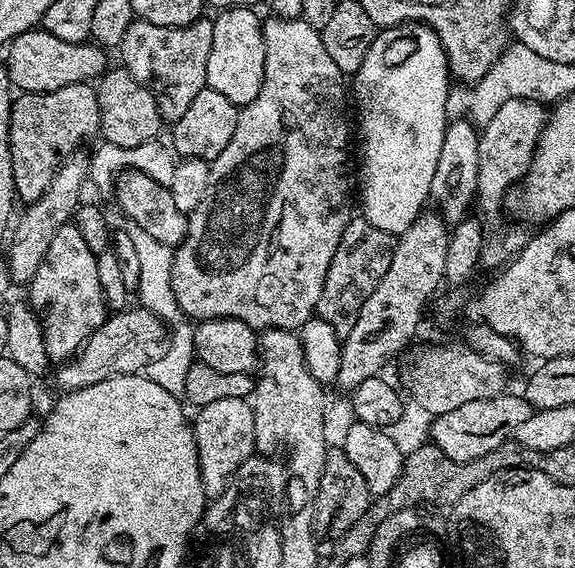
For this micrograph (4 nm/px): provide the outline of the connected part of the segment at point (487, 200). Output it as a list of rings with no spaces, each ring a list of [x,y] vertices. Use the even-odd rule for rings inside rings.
[[[509,99],[509,103],[504,103],[497,111],[497,115],[493,115],[493,119],[489,119],[489,123],[482,126],[479,134],[479,166],[477,167],[477,191],[475,192],[478,208],[480,205],[487,213],[497,212],[502,207],[503,196],[510,191],[511,184],[513,184],[513,189],[516,183],[526,178],[539,137],[543,133],[543,128],[547,126],[548,116],[548,110],[538,101]]]

